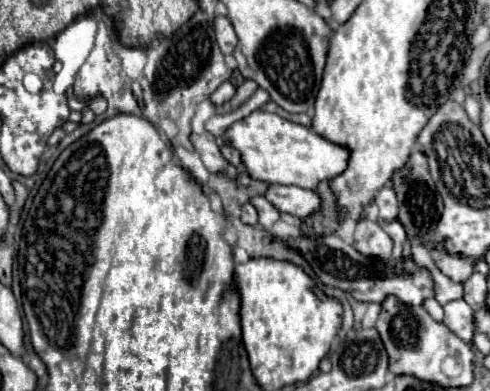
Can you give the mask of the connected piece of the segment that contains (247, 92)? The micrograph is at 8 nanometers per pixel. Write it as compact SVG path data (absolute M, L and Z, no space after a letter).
M246 79L242 85L238 85L238 87L236 87L236 95L234 95L234 99L236 99L236 101L238 101L238 105L240 105L240 103L244 103L244 101L246 101L246 99L256 91L256 89L258 89L258 85L256 85L254 81Z

